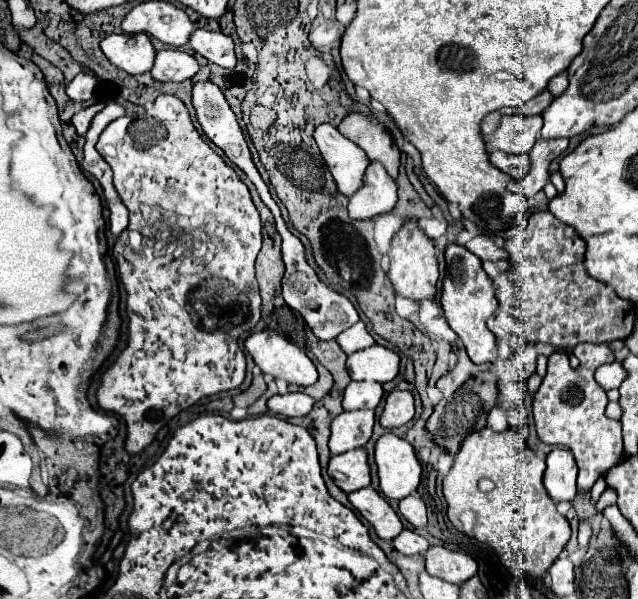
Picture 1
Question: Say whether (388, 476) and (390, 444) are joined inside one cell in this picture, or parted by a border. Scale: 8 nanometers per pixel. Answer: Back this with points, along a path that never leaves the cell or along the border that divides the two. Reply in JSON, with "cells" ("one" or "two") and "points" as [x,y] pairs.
{"cells":"one","points":[[389,476]]}

